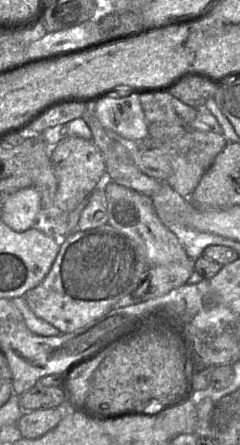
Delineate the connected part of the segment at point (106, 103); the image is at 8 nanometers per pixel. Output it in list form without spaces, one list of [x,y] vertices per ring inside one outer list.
[[[139,95],[104,98],[94,104],[93,111],[103,127],[135,142],[147,140],[148,128]]]

